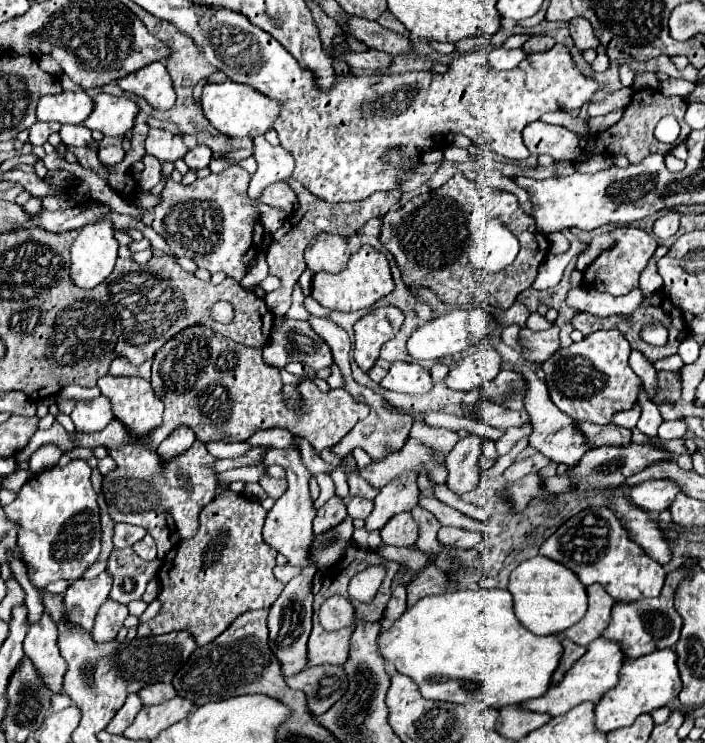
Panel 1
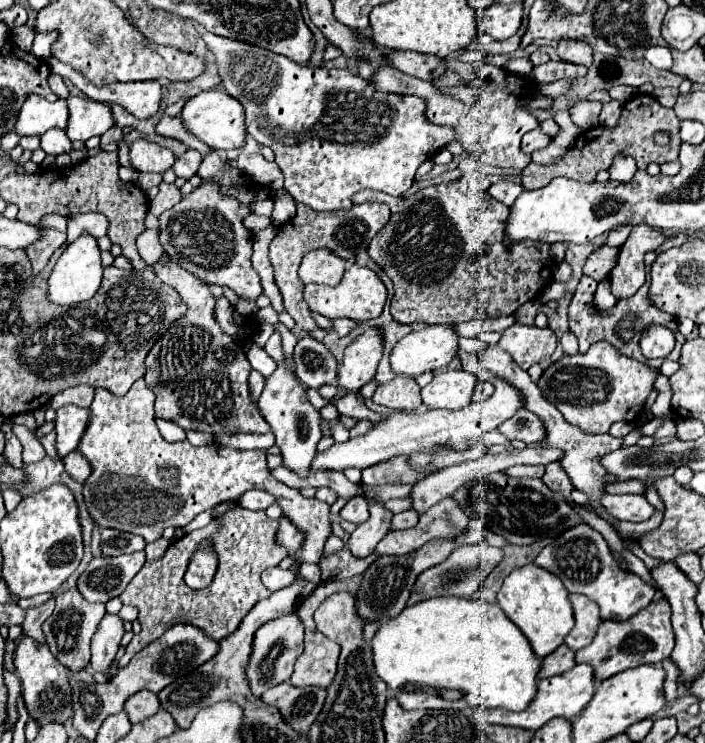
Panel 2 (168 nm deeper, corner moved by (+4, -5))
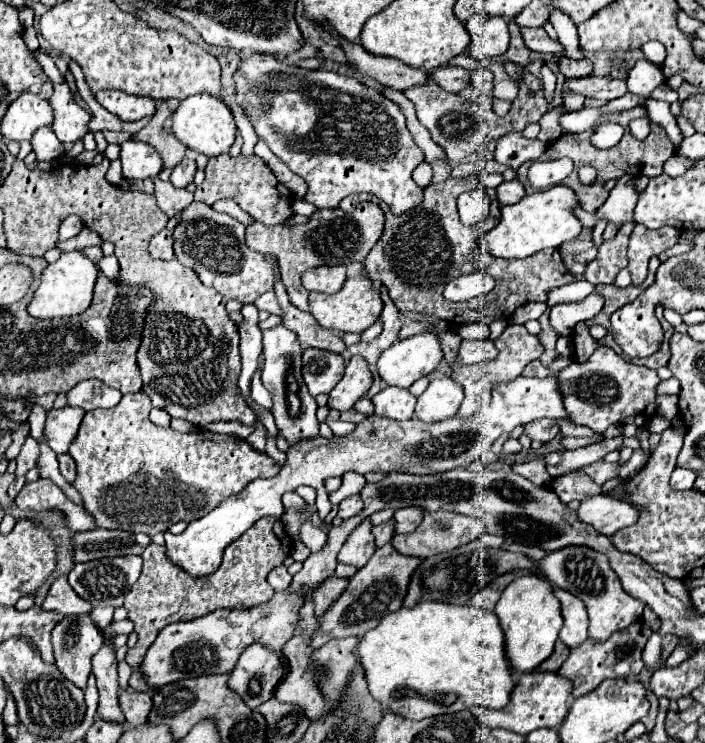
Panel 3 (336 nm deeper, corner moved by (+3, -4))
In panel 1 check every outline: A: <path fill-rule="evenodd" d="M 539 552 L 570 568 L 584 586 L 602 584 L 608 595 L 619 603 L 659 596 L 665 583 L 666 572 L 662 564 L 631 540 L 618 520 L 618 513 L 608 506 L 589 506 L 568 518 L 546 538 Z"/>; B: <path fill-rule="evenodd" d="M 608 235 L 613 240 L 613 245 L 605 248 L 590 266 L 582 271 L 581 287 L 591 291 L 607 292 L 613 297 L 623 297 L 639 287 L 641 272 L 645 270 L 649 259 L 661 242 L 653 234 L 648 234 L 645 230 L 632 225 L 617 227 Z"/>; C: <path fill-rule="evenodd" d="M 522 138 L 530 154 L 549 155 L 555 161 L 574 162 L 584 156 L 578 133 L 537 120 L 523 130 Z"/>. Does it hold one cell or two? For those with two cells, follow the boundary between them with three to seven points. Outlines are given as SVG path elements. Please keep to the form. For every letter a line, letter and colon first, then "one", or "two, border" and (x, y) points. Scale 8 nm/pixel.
A: one
B: one
C: one

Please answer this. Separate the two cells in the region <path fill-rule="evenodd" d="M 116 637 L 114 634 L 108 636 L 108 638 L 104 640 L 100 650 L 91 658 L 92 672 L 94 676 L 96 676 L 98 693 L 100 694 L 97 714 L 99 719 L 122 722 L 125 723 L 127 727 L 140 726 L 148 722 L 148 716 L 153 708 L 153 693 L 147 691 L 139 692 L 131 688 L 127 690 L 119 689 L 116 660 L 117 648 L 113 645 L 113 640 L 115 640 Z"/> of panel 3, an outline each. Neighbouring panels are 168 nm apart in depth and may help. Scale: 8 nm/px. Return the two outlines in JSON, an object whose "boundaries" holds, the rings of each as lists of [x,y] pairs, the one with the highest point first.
{"boundaries":[[[[108,636],[100,650],[91,658],[92,672],[96,676],[99,704],[99,719],[125,723],[125,716],[119,705],[119,676],[117,671],[116,652],[113,640],[117,636]]],[[[131,688],[120,690],[119,705],[127,727],[140,726],[148,722],[148,716],[153,708],[152,695],[152,692],[139,692]]]]}

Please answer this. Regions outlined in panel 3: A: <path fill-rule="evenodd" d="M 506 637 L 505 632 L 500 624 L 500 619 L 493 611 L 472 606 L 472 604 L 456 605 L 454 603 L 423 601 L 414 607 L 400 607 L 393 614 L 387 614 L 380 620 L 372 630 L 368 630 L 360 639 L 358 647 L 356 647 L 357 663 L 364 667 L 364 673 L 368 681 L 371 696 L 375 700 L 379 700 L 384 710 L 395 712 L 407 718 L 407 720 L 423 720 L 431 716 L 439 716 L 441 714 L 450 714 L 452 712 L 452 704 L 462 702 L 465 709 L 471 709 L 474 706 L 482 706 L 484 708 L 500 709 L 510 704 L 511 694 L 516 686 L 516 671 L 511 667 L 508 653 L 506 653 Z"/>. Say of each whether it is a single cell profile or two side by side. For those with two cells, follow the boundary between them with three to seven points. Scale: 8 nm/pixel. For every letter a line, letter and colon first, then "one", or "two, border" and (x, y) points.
A: one

